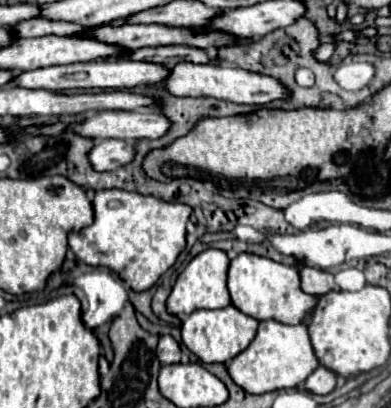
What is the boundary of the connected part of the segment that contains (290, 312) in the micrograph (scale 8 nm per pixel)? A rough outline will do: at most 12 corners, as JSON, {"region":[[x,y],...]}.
{"region":[[239,254],[229,266],[235,308],[255,320],[303,322],[317,298],[295,266]]}

